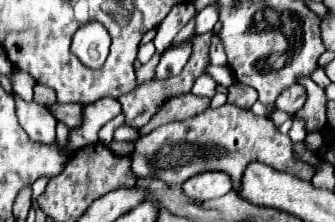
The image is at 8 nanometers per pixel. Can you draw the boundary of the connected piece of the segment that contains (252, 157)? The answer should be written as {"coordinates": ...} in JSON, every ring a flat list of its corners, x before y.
{"coordinates":[[225,104,221,108,207,108,195,118,183,122,171,122,159,126,147,136,141,136,135,142,135,150,131,154,131,168,135,176,157,176,169,186,181,186,187,178,193,178,201,172,225,172,231,176,233,190,239,192,241,178,245,166,249,162,263,162,273,166,279,172,293,174,301,180,311,180,313,170,301,162,293,160,291,140,285,134,279,134,269,118,259,118,251,110,243,110,233,104]]}

